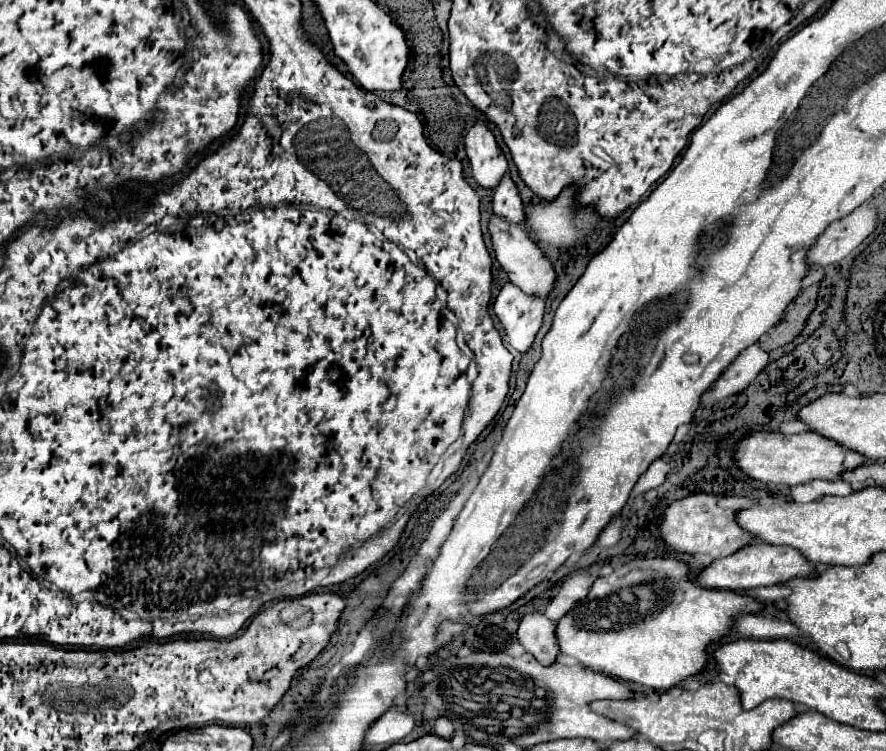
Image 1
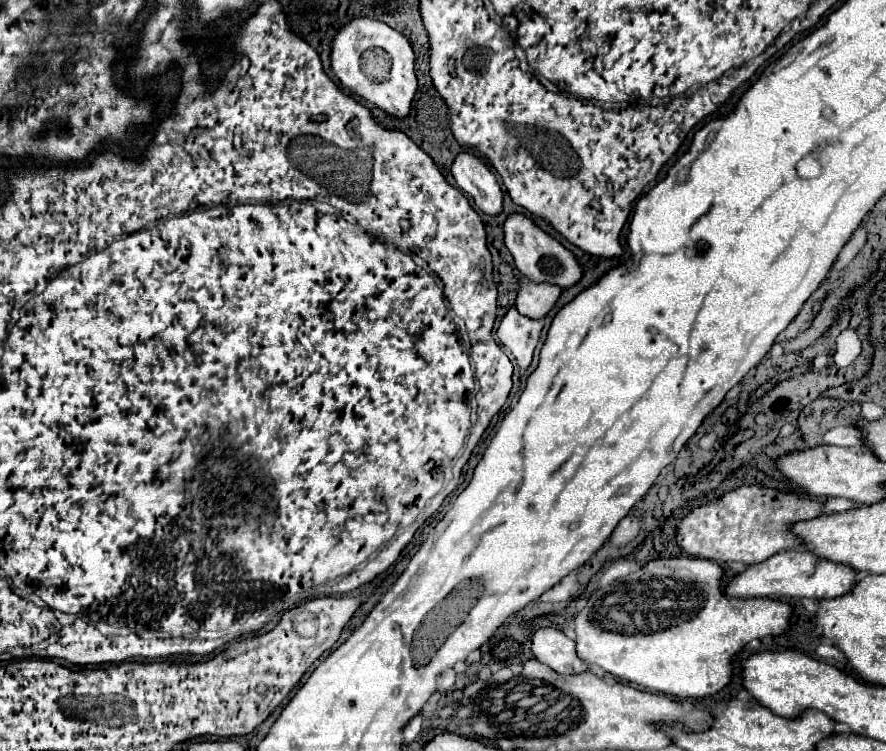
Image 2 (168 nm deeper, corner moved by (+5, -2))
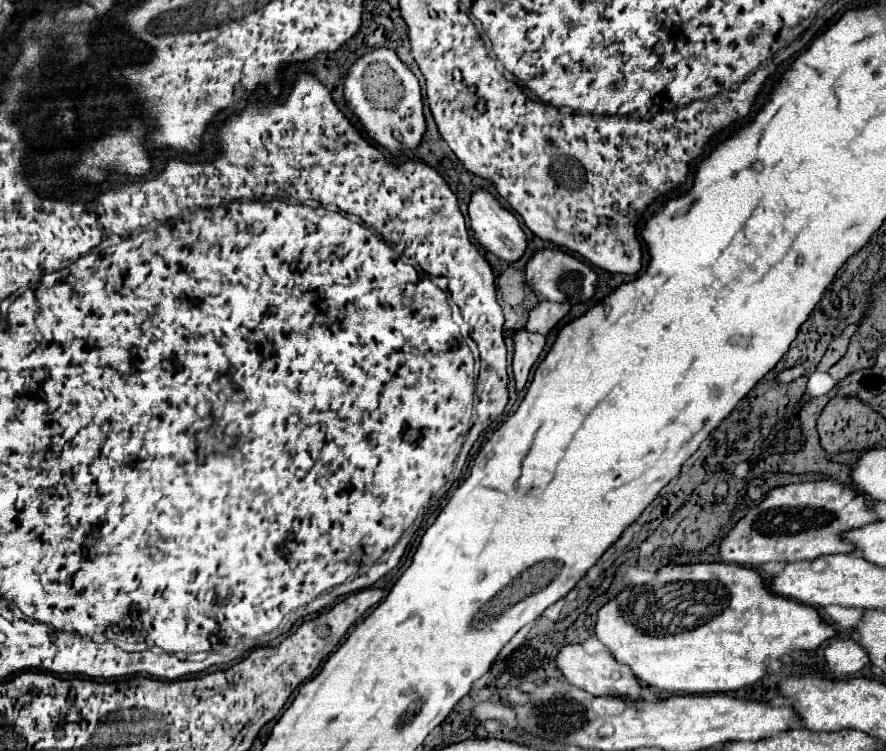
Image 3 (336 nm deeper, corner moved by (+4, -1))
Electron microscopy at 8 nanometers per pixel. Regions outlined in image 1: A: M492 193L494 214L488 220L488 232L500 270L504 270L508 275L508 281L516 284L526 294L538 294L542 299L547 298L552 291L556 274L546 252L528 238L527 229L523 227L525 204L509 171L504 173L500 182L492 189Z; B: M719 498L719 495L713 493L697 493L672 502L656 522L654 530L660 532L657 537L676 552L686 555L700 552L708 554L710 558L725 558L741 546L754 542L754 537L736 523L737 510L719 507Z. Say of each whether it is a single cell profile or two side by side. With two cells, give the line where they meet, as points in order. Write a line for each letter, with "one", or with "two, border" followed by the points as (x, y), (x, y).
A: two, border (494, 213), (498, 213), (514, 223), (522, 225)
B: one

